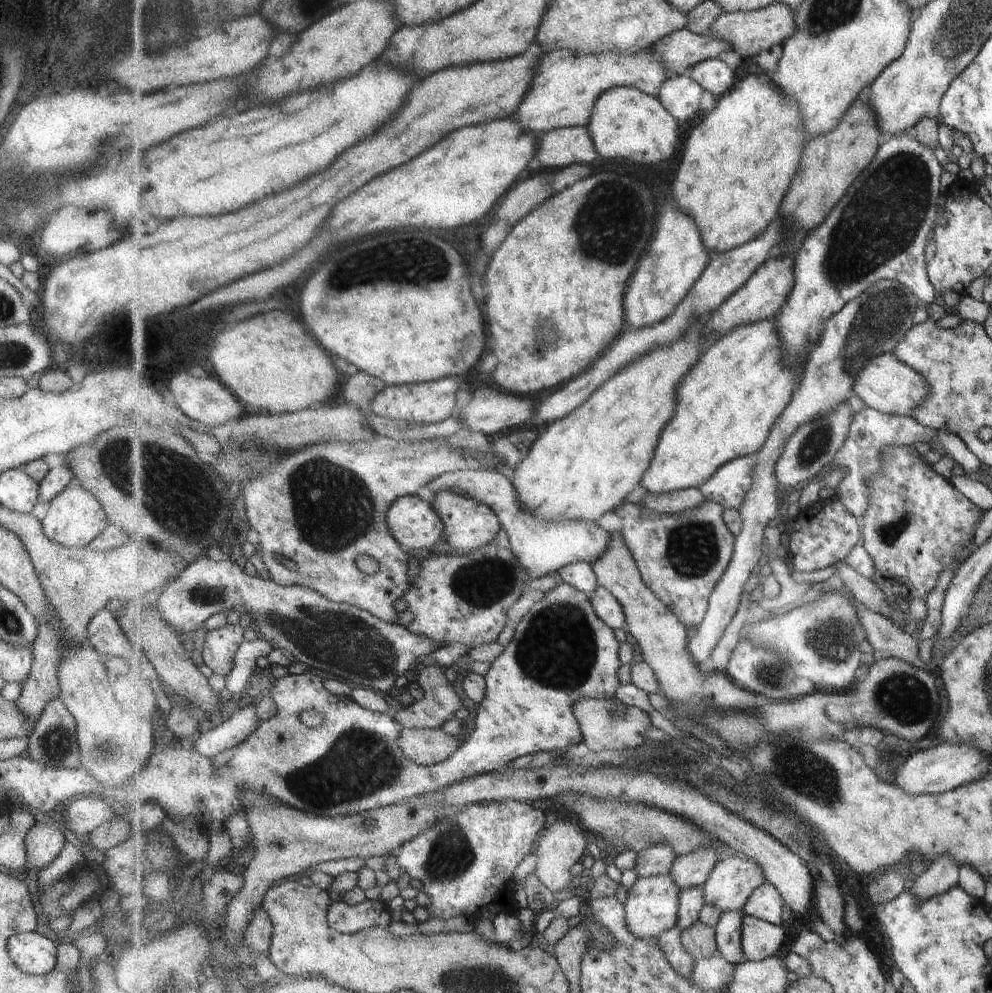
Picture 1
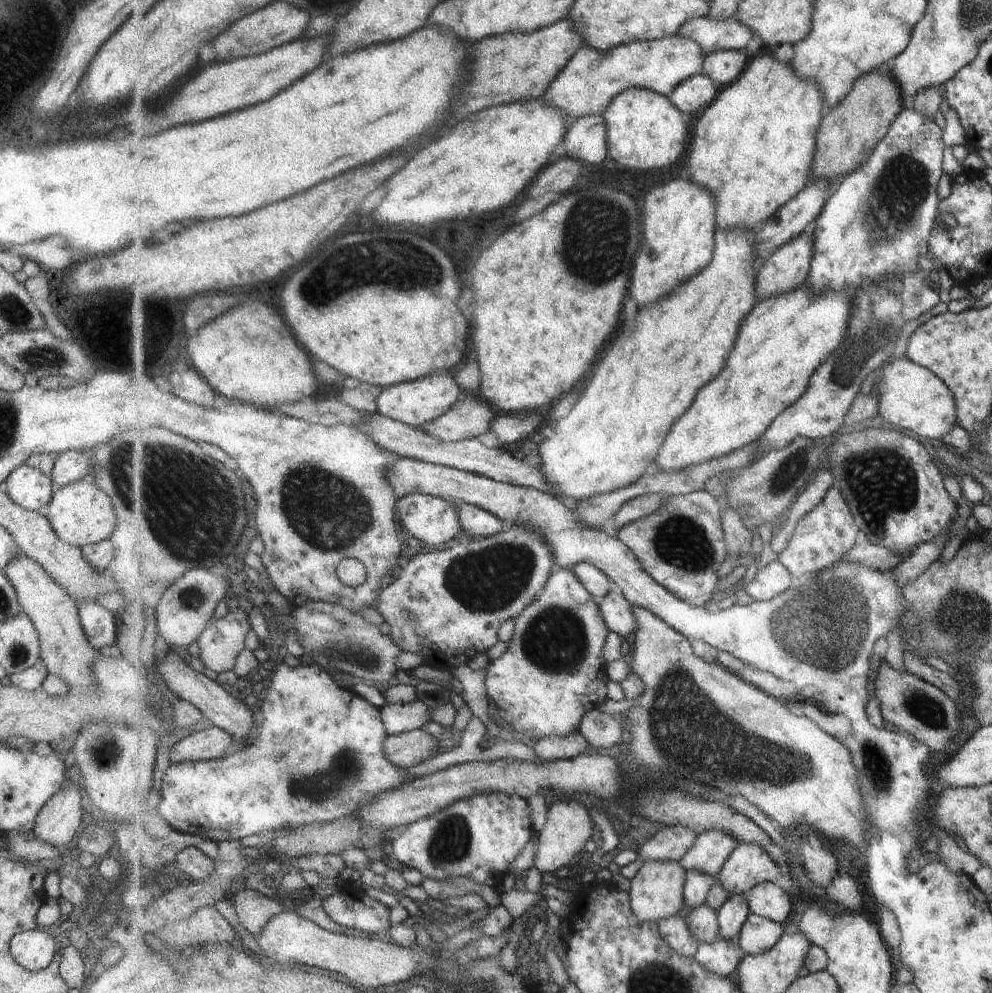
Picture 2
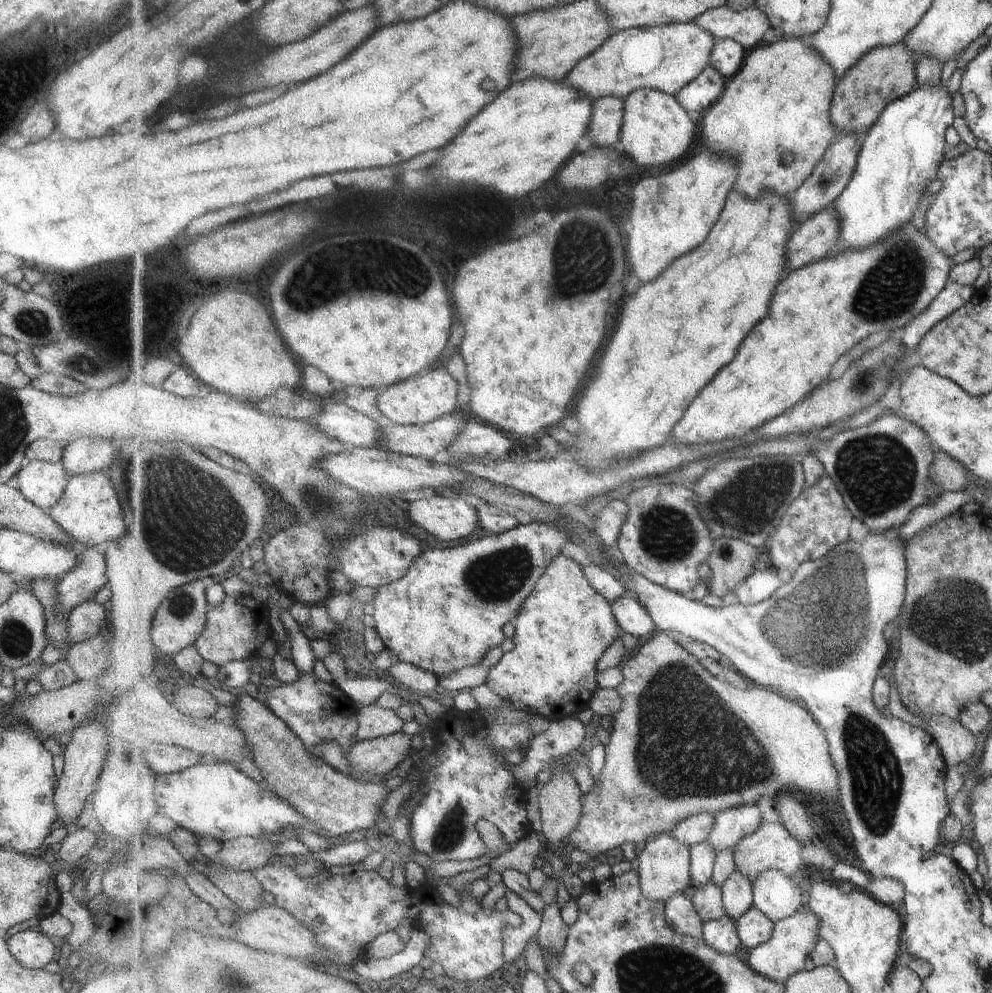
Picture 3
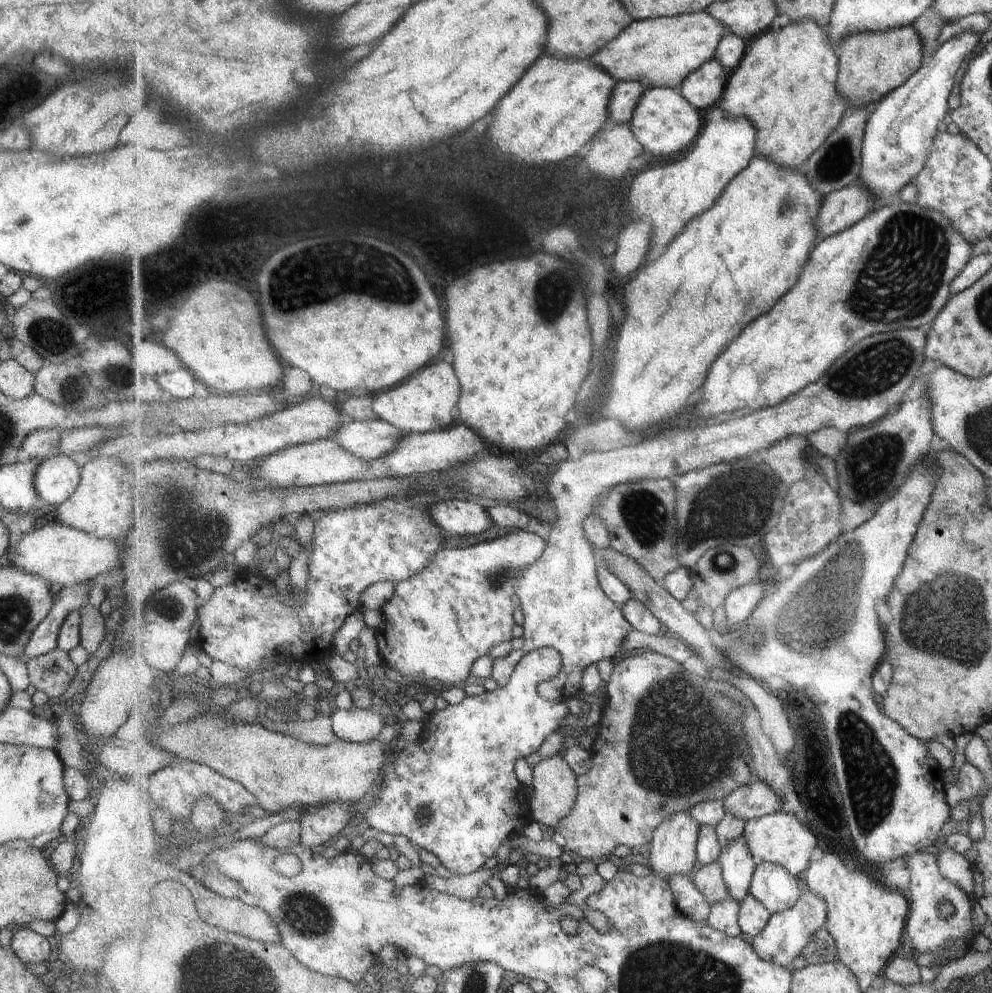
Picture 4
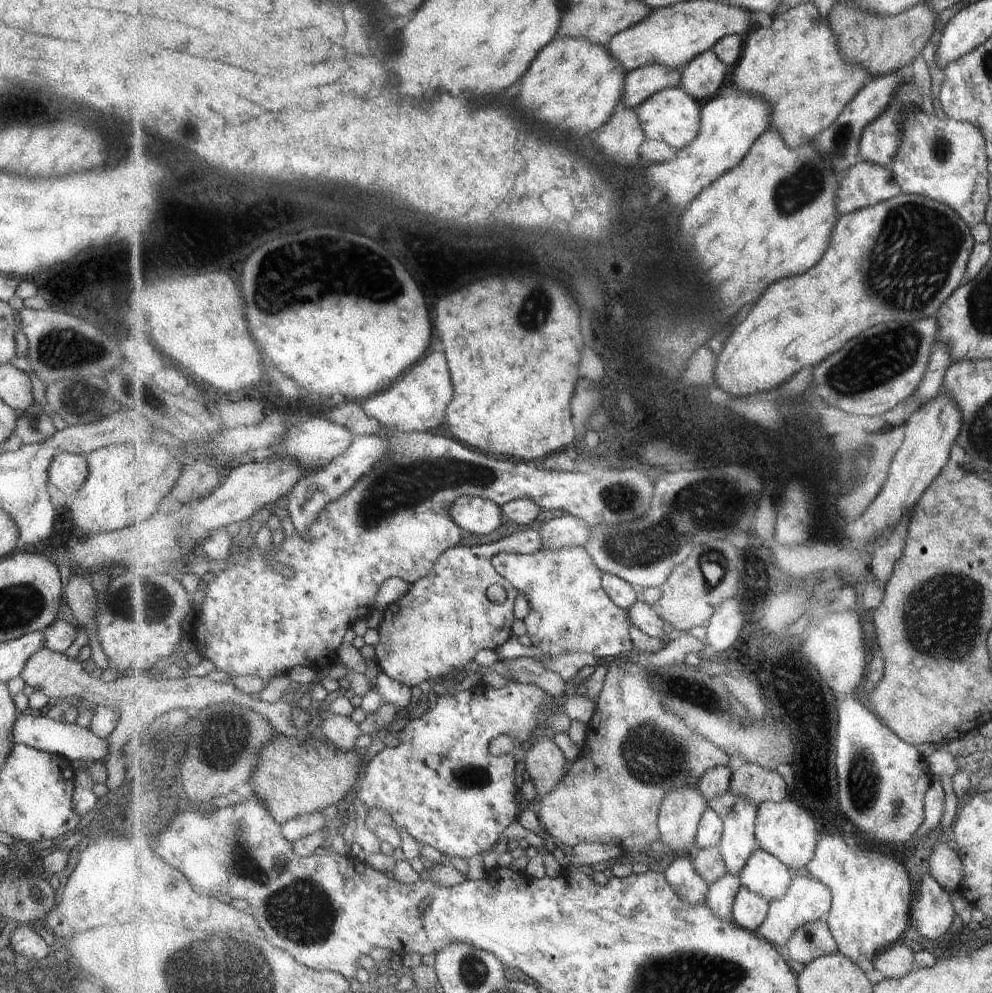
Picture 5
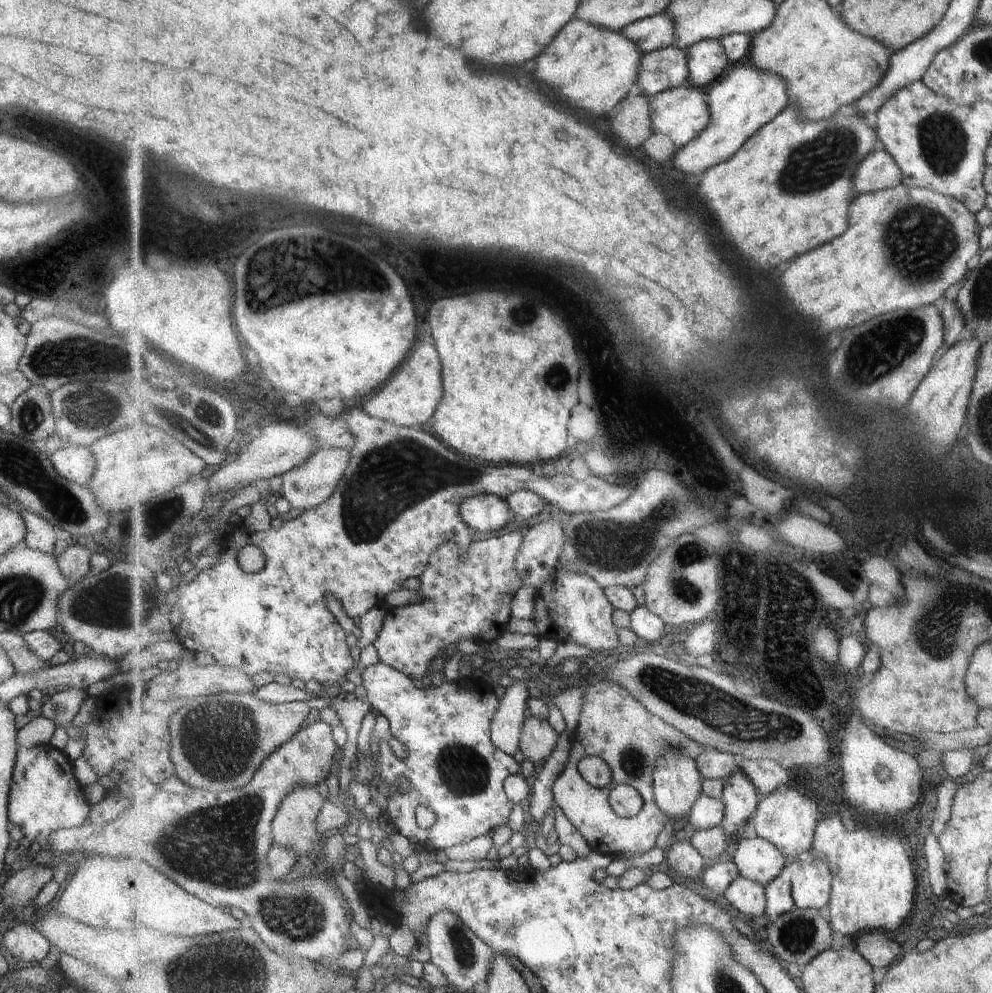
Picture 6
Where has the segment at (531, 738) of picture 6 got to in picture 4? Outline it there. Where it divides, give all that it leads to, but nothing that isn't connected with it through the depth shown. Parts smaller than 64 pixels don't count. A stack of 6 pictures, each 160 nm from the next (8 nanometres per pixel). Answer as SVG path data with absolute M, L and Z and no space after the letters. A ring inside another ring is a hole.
M563 755L545 759L533 769L533 799L530 801L531 816L549 828L557 830L559 823L574 810L578 800L578 776Z

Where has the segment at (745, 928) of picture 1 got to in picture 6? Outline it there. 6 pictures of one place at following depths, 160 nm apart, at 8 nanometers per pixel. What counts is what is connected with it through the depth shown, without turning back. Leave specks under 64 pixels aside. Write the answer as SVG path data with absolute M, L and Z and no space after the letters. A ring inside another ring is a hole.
M743 875L737 877L726 890L723 901L744 920L766 914L768 900L766 887Z

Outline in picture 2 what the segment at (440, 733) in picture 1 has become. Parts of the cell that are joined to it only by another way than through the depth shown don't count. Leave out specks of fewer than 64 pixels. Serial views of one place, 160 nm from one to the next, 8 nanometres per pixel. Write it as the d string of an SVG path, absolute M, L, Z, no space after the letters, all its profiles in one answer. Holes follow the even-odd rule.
M422 729L391 735L386 740L386 757L403 768L416 764L419 766L425 760L440 754L440 738Z

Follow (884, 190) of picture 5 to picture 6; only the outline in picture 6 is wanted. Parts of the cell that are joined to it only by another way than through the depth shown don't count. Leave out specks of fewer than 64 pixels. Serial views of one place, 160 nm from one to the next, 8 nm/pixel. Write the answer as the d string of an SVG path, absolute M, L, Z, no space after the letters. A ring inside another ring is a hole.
M887 150L871 152L859 165L854 176L858 196L892 189L903 184L903 171Z

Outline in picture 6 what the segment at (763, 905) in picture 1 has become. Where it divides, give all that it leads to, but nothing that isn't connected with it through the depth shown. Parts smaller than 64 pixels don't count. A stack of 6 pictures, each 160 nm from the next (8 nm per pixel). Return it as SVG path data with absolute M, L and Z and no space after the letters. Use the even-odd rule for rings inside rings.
M759 836L741 838L733 861L745 878L764 887L781 876L788 858L772 843Z

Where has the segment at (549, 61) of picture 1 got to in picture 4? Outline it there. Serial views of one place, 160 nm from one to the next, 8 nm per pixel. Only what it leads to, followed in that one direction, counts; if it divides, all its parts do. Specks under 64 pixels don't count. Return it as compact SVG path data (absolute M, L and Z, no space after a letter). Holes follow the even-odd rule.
M707 11L634 20L621 35L594 54L591 62L607 71L617 83L631 81L640 82L647 89L679 89L692 72L714 58L719 43L728 32L729 29Z

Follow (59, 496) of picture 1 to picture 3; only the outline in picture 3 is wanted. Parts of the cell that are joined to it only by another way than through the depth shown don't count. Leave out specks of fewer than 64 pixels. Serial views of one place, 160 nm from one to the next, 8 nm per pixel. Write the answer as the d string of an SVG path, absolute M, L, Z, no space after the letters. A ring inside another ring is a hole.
M104 470L71 476L60 497L46 511L68 534L72 542L82 542L86 547L102 547L110 540L119 538L125 530L115 489Z

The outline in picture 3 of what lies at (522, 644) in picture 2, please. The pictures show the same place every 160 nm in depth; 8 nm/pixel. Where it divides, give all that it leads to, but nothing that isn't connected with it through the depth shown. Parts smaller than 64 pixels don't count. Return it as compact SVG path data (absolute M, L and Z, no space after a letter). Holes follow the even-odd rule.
M557 555L548 565L545 574L538 580L534 591L523 603L513 620L514 647L503 654L487 675L486 684L501 701L513 703L519 710L533 715L540 714L549 722L575 717L590 707L595 691L599 690L598 660L622 630L615 618L611 602L601 596L587 580L583 566L567 556Z

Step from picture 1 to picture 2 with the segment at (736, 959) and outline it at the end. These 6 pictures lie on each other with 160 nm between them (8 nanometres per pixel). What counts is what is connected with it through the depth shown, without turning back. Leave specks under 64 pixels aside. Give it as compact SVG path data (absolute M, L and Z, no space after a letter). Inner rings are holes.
M730 895L718 912L720 938L728 941L738 938L751 913L752 910L744 895Z

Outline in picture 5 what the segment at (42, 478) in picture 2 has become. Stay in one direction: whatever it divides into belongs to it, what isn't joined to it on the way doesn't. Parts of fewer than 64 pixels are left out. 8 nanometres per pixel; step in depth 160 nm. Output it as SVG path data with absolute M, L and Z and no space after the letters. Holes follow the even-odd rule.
M73 453L56 454L47 467L47 480L63 494L71 496L83 484L87 476L84 455Z

